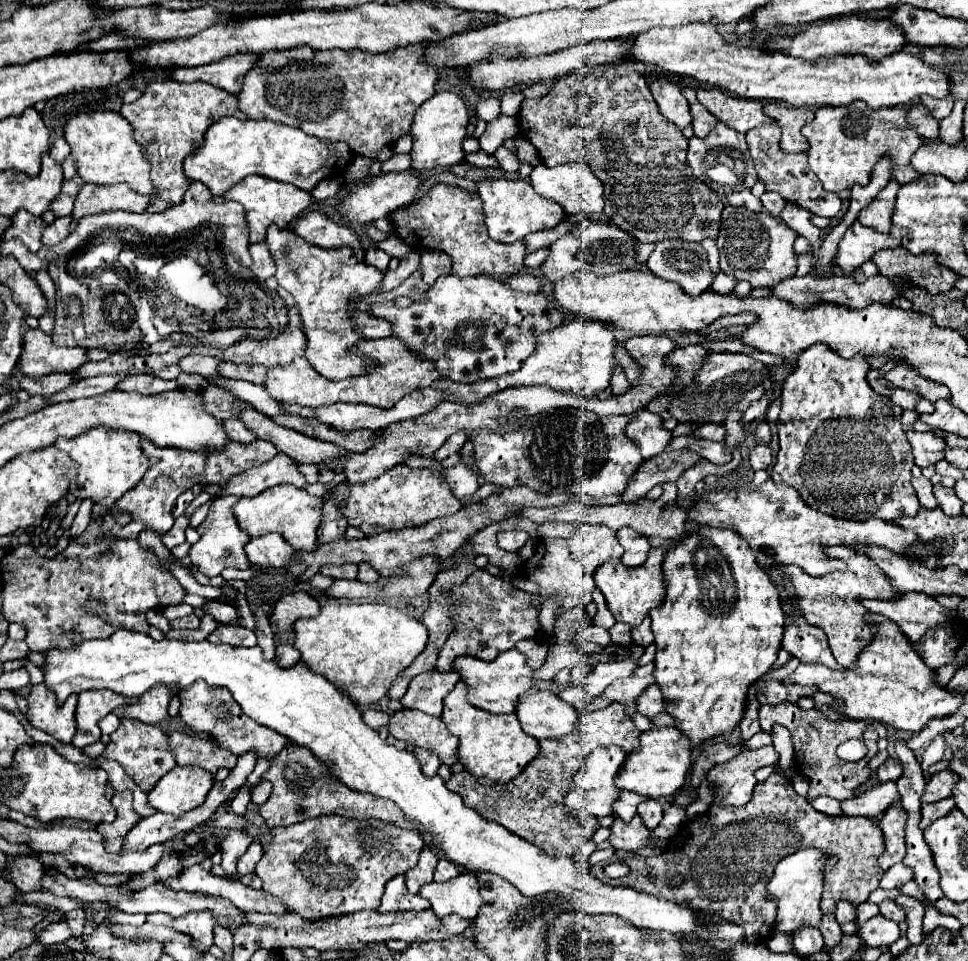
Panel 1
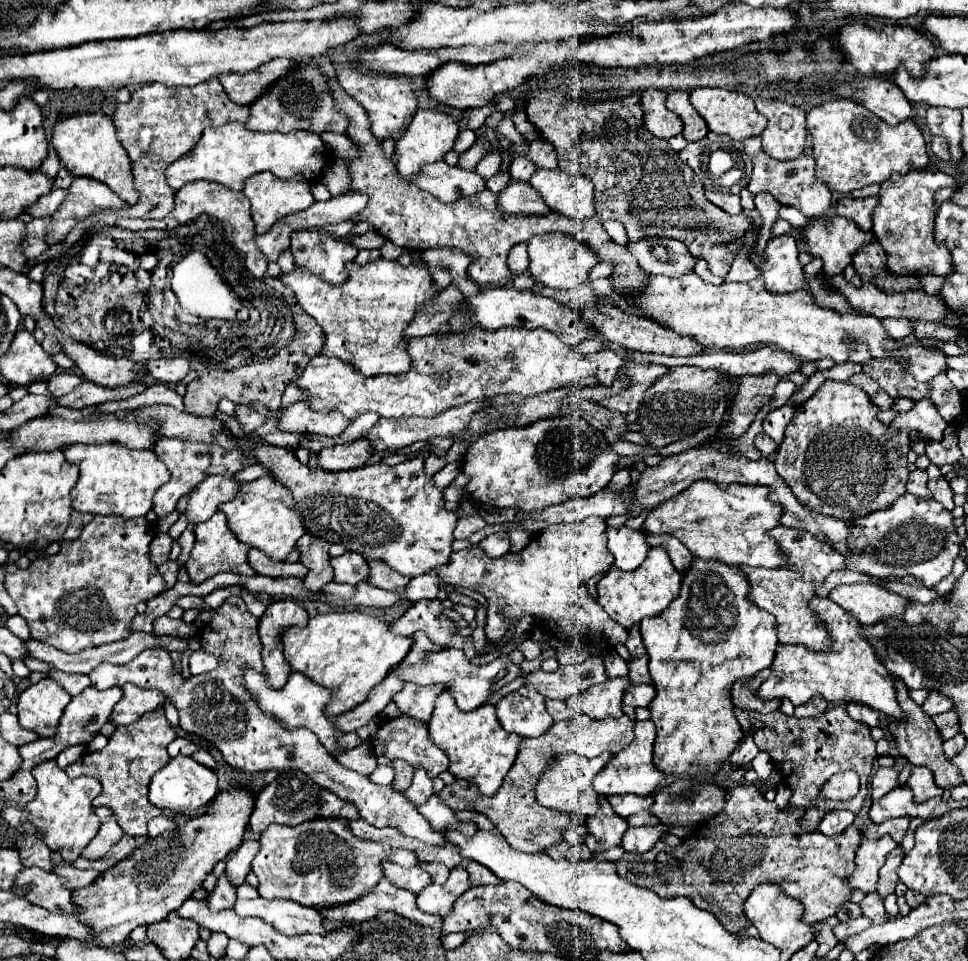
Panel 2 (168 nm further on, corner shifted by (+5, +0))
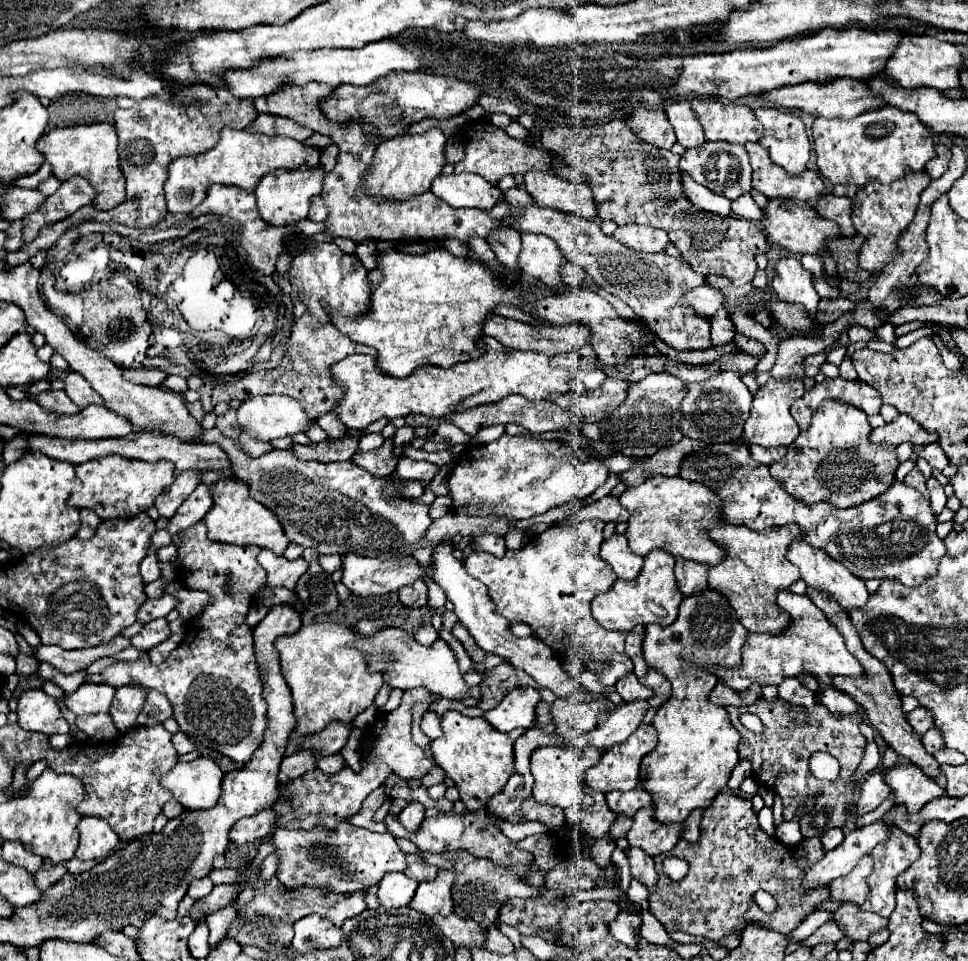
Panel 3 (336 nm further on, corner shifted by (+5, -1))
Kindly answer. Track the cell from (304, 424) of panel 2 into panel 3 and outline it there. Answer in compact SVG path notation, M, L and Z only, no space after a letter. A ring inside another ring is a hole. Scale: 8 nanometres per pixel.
M262 395L238 407L240 431L260 441L288 437L304 431L312 423L298 401L282 395Z

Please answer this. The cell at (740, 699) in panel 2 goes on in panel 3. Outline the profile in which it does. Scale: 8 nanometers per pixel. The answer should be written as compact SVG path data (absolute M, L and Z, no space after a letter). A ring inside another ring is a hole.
M718 681L718 685L710 691L708 699L716 705L734 705L734 707L740 707L740 705L752 705L754 701L758 701L758 695L746 695L746 691L734 691L726 685L722 685L722 681Z

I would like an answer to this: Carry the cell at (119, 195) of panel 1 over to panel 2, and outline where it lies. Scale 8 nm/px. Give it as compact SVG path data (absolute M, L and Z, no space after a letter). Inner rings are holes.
M84 176L74 178L68 188L68 198L62 208L52 216L48 244L58 244L74 228L76 222L98 214L102 210L122 210L128 204L118 198L106 184L96 180L86 180Z

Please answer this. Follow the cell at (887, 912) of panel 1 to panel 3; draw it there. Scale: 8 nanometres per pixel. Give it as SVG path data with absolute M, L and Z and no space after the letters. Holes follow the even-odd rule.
M842 905L832 913L832 921L844 929L844 935L852 941L866 941L870 931L884 929L888 919L862 911L858 905Z

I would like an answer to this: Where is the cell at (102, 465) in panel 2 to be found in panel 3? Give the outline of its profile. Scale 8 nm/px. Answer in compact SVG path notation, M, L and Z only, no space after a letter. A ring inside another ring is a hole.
M108 455L102 459L94 459L94 461L76 465L76 475L82 481L82 489L72 493L68 503L78 509L82 509L82 507L92 509L102 519L132 517L134 513L150 509L154 505L154 499L174 481L170 461L148 463L148 461L126 459L126 457L118 457L118 455Z

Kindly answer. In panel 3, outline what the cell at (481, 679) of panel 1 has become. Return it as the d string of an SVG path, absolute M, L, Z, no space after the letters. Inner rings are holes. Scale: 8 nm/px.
M384 629L370 637L360 637L352 643L354 649L360 649L366 655L366 665L370 671L382 673L384 681L390 687L398 687L402 691L424 687L432 693L438 693L446 699L462 699L468 697L468 685L464 683L462 671L458 667L456 655L444 639L436 639L432 645L420 645L414 635L402 629Z

